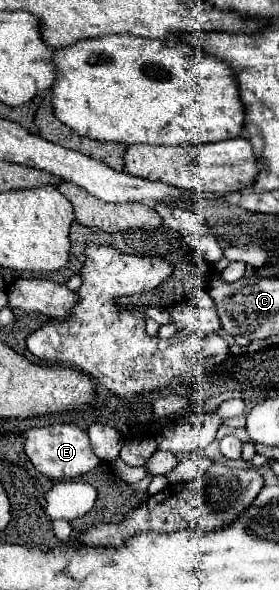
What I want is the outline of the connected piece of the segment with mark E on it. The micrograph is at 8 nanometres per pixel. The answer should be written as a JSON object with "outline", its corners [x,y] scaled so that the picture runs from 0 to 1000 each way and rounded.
{"outline":[[[190,719],[161,725],[111,725],[90,732],[90,769],[118,783],[118,790],[190,814],[262,814],[312,800],[326,800],[341,790],[355,790],[369,780],[333,766],[319,753],[319,739],[305,729],[290,729],[269,719]]]}

